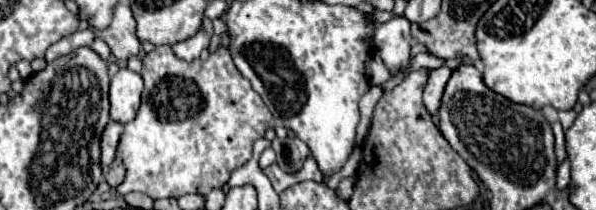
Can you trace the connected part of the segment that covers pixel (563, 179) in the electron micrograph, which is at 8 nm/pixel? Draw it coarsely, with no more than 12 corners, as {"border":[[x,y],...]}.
{"border":[[564,158],[558,168],[558,188],[570,184],[570,162]]}

